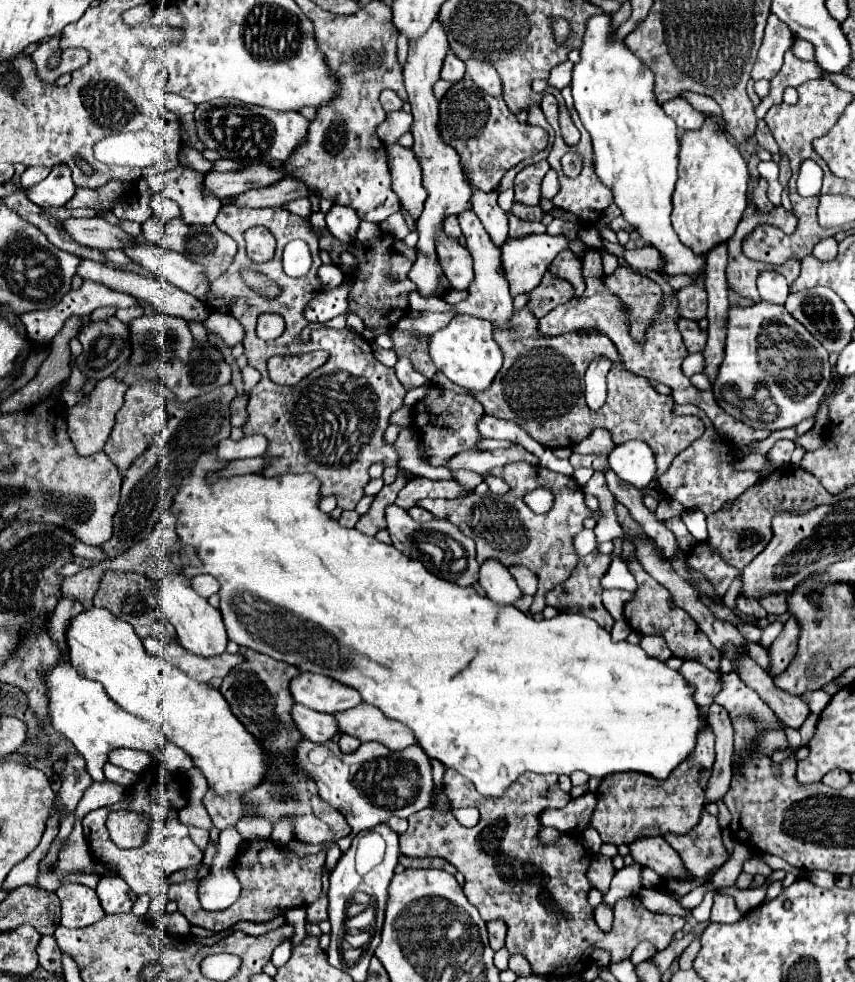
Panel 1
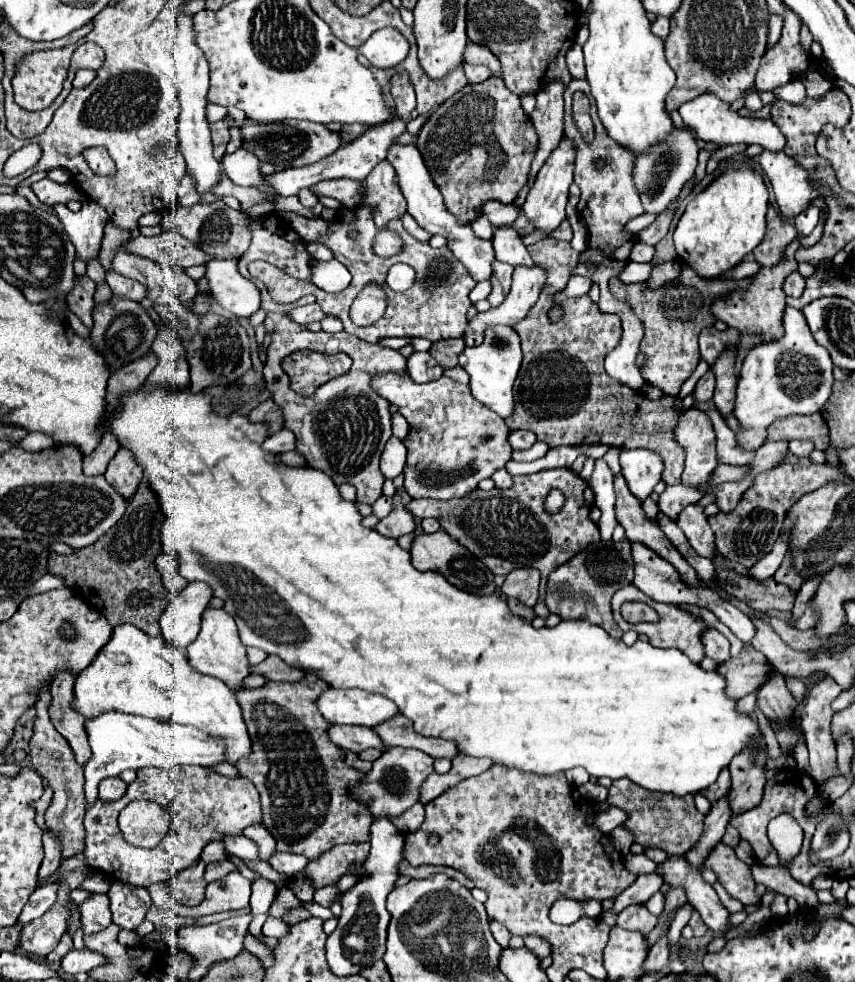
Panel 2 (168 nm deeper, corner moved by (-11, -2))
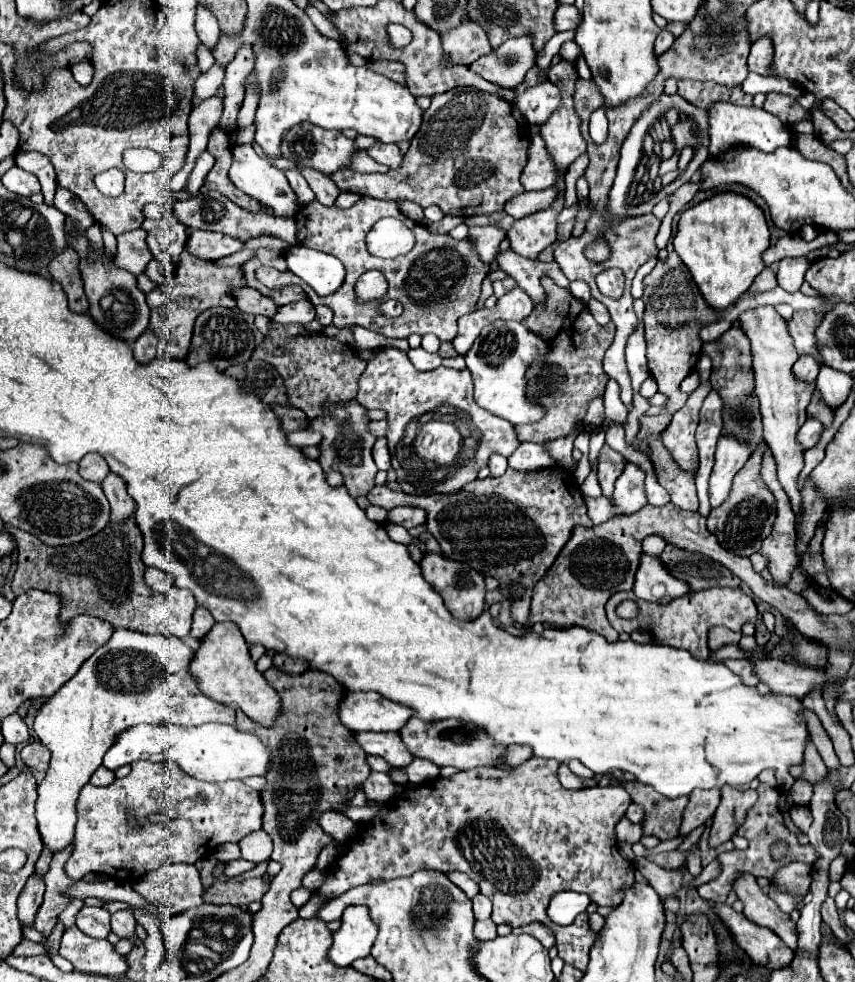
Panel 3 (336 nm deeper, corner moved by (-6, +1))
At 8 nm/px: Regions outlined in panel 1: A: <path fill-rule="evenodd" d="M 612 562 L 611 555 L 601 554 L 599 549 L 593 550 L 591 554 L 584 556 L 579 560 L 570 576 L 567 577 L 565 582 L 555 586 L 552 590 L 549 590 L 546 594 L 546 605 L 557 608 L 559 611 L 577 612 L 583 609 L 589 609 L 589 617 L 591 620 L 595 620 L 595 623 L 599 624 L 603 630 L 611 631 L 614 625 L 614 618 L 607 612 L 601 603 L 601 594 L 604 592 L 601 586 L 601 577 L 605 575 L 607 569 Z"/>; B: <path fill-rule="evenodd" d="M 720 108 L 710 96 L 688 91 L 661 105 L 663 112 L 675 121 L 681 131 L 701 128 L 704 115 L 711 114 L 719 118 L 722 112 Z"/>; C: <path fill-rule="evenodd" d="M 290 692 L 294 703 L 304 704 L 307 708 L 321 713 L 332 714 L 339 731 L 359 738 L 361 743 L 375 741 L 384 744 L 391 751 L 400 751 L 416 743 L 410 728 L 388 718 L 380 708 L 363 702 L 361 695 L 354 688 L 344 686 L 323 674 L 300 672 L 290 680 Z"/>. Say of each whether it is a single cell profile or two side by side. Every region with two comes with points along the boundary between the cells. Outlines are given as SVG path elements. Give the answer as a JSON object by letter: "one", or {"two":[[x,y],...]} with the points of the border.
{"A":"one","B":{"two":[[680,97],[682,96],[704,114]]},"C":{"two":[[362,701],[347,709],[335,711],[332,714]]}}

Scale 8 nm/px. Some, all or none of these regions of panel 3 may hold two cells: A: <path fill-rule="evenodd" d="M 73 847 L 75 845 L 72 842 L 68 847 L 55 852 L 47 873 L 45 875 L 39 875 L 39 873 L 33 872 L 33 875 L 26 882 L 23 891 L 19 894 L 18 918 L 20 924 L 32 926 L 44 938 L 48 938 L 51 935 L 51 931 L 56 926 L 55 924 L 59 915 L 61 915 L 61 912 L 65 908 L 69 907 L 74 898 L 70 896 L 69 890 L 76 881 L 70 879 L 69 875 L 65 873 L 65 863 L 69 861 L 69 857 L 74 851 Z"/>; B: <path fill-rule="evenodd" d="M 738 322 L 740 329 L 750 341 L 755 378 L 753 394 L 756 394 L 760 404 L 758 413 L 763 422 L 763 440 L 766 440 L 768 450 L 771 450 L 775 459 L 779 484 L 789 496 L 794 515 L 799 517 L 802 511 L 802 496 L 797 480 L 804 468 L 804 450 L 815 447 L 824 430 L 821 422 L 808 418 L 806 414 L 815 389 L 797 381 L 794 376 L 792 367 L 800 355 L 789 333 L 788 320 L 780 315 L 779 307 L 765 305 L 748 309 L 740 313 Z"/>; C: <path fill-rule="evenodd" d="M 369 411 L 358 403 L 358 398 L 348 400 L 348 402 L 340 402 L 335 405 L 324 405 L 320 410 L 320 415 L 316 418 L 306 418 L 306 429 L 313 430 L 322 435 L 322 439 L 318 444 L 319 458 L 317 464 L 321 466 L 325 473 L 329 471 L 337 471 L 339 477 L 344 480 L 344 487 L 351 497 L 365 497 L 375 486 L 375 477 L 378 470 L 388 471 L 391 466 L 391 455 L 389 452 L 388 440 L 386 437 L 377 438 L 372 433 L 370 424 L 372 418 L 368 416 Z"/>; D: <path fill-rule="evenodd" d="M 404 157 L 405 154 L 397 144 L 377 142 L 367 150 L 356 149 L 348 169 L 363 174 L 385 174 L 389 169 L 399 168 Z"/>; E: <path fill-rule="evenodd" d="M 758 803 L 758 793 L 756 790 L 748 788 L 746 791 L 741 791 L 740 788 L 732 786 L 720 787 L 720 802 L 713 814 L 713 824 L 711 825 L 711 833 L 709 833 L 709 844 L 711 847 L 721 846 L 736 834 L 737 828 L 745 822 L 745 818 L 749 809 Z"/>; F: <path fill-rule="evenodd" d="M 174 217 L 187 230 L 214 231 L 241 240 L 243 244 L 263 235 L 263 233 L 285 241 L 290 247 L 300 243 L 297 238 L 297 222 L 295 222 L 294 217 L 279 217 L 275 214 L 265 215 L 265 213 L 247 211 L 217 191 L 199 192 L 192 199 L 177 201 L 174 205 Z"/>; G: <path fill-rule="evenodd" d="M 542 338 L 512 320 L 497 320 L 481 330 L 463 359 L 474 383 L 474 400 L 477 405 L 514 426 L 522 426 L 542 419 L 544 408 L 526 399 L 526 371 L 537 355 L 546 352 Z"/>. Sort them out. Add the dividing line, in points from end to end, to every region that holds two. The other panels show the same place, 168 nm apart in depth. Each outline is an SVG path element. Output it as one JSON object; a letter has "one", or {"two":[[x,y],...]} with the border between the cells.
{"A":{"two":[[44,875],[45,889],[43,898],[36,910],[32,926]]},"B":{"two":[[807,417],[798,428],[795,436],[803,450]]},"C":{"two":[[378,438],[371,450],[372,461],[378,469]]},"D":{"two":[[366,150],[373,159],[388,169]]},"E":"one","F":"one","G":"one"}

